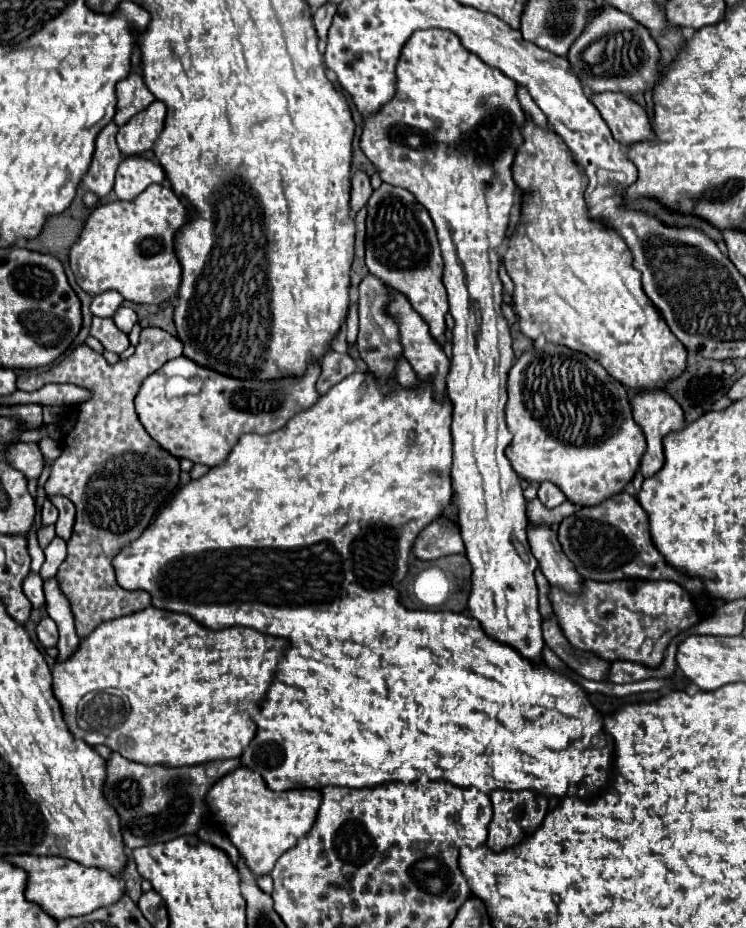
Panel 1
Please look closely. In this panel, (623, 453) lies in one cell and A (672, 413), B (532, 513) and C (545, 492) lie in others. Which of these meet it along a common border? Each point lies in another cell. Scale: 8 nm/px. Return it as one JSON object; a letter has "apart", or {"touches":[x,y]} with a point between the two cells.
{"A":{"touches":[640,428]},"B":{"touches":[571,502]},"C":{"touches":[556,486]}}

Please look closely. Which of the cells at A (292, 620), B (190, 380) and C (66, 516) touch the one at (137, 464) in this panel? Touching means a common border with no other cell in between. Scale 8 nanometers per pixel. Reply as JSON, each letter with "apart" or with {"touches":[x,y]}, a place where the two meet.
{"A":{"touches":[130,545]},"B":{"touches":[139,416]},"C":{"touches":[75,510]}}

